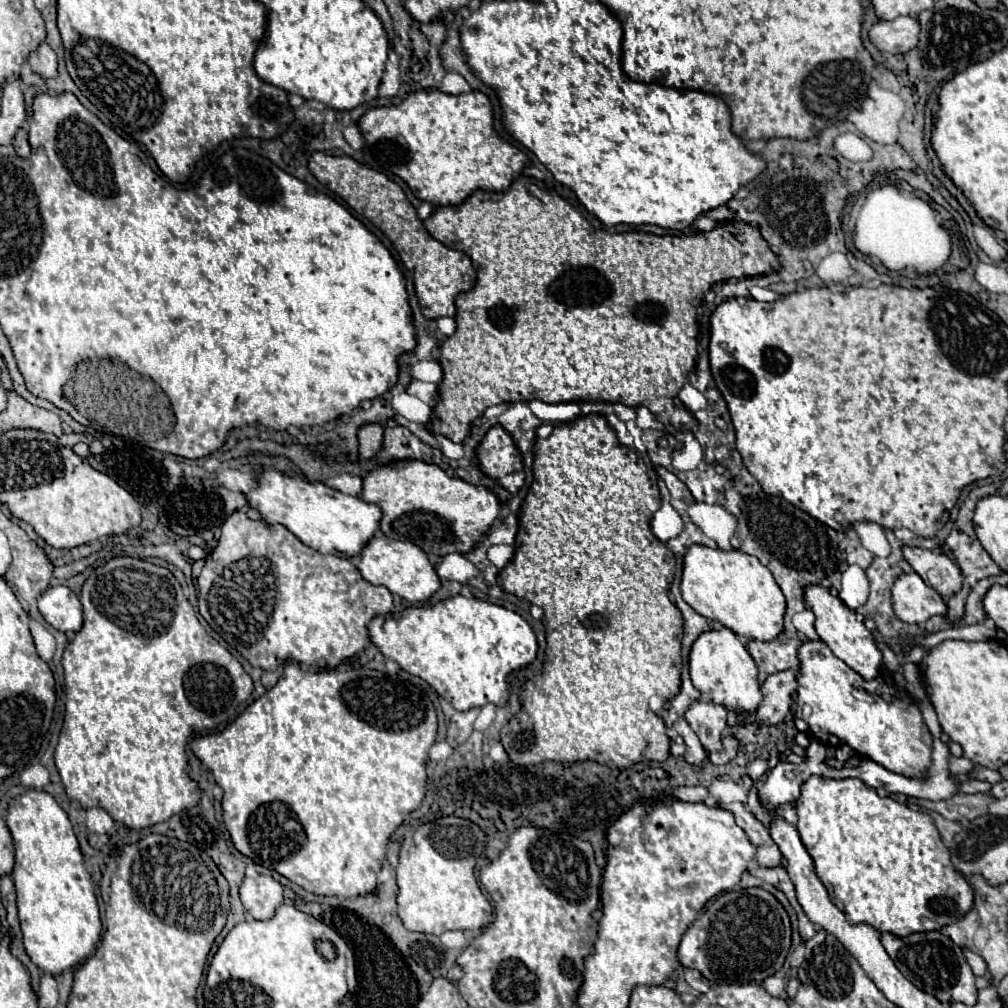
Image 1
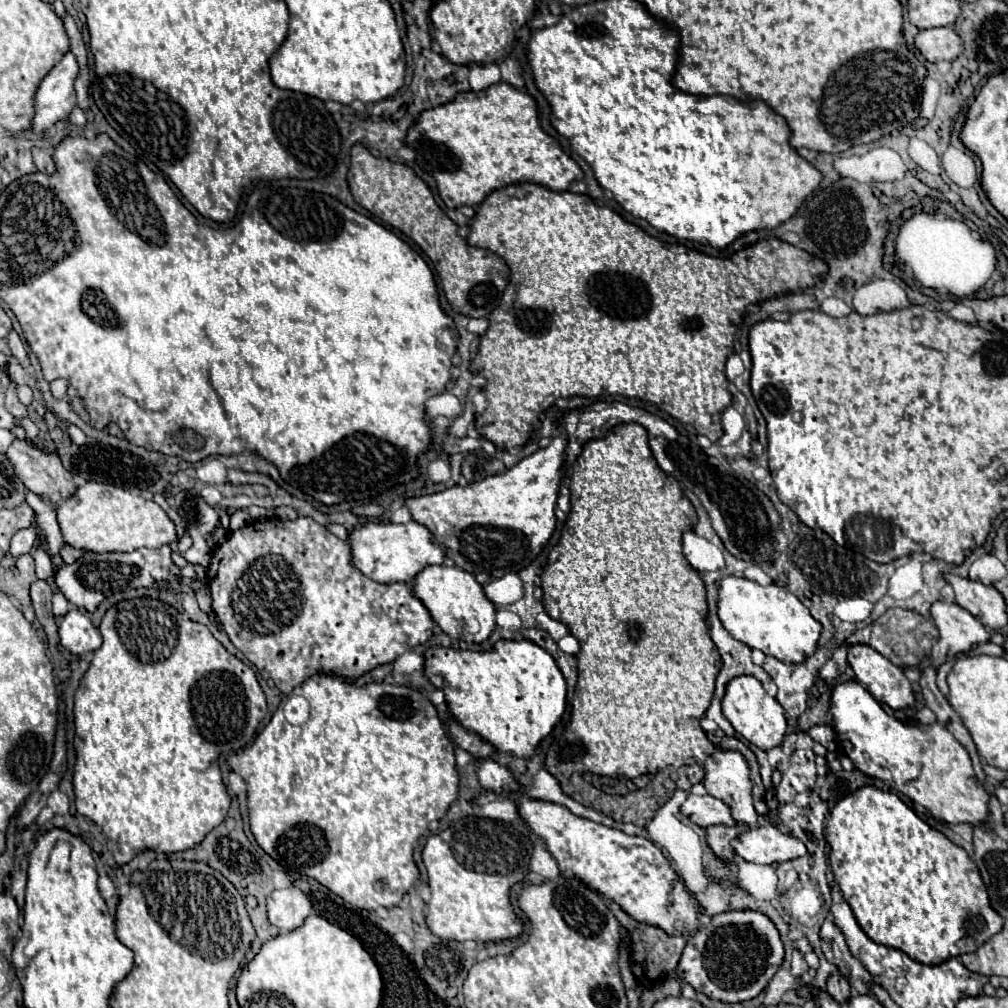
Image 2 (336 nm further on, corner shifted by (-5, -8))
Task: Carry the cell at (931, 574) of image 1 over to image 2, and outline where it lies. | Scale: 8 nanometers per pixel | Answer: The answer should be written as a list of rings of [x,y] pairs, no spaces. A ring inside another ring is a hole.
[[[943,574],[943,578],[953,586],[955,602],[973,614],[983,626],[993,630],[1007,626],[1005,600],[993,586],[985,586],[979,580],[969,580],[953,574]]]

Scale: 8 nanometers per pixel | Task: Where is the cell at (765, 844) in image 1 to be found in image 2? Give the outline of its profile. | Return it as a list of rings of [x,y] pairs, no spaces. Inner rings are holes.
[[[689,794],[681,806],[681,812],[685,816],[689,816],[701,828],[709,828],[709,826],[717,826],[717,824],[737,826],[737,822],[733,820],[733,816],[729,812],[729,806],[711,794],[707,794],[707,796]]]

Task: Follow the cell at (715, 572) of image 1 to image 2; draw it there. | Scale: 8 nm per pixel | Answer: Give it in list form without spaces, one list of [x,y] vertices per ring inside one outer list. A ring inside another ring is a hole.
[[[737,576],[717,580],[717,616],[735,640],[789,664],[803,662],[811,656],[817,648],[821,632],[821,624],[785,586],[761,586],[753,580]]]

